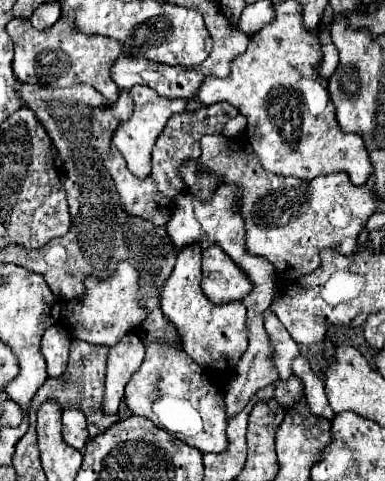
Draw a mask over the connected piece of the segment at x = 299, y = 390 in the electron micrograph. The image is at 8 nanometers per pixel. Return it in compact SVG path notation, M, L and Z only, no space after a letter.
M291 375L287 381L277 381L277 401L283 405L283 407L293 407L297 401L303 399L303 383Z

